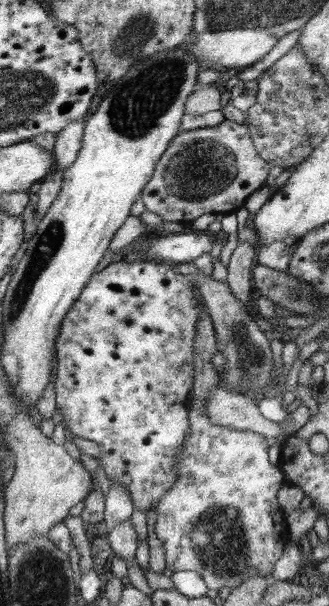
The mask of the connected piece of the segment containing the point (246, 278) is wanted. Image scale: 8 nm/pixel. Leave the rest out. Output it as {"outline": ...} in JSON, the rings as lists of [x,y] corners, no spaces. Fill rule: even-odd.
{"outline":[[[245,241],[233,250],[228,266],[228,275],[226,284],[231,288],[235,297],[243,301],[245,308],[251,300],[251,279],[252,268],[257,264],[257,247]]]}

